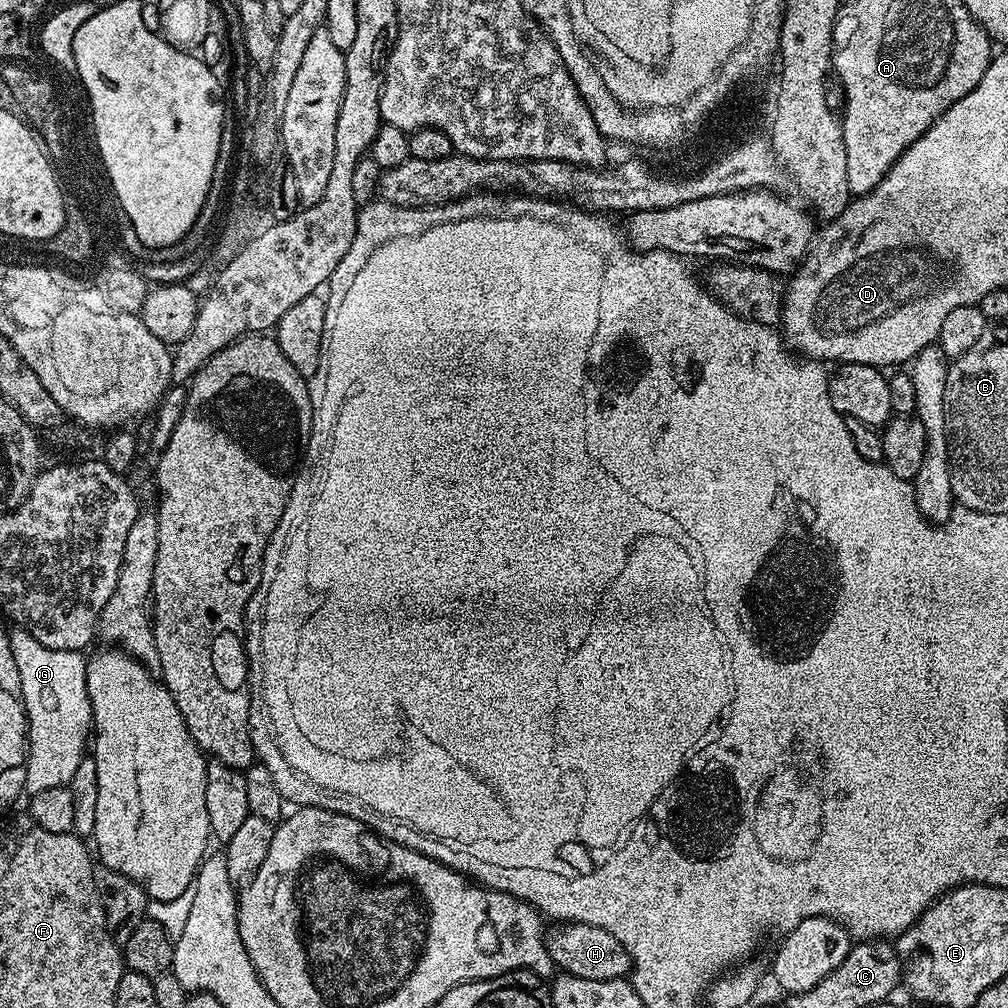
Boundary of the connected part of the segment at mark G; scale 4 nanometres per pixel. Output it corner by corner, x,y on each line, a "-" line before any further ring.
17,627
15,631
8,641
18,666
24,709
28,715
24,792
35,794
67,786
70,778
74,778
78,762
86,755
84,747
87,744
89,747
93,727
92,703
88,700
90,664
84,652
50,650
50,646
42,646
42,642
24,628

